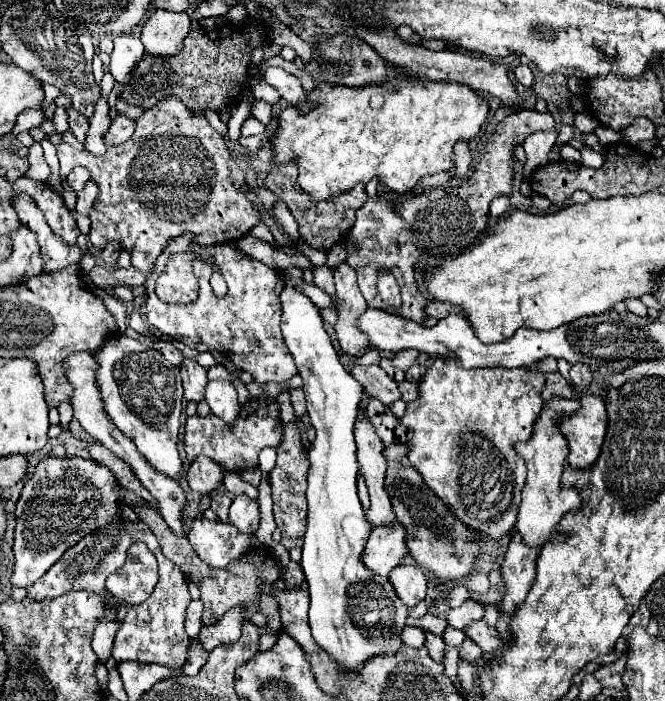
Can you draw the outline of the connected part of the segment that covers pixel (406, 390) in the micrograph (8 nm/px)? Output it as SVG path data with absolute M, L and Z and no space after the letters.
M403 381L403 383L399 383L399 391L401 391L401 395L403 395L403 401L405 401L405 403L415 401L415 397L419 395L419 383Z

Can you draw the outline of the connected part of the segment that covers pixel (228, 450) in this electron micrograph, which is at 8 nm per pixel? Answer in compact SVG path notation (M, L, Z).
M261 397L251 401L247 407L241 409L239 417L226 428L222 420L212 413L205 417L193 415L187 417L185 423L185 451L187 459L195 461L199 455L205 455L219 463L225 471L243 471L253 469L259 465L257 455L263 447L277 447L281 439L281 419L279 419L279 405L273 397Z

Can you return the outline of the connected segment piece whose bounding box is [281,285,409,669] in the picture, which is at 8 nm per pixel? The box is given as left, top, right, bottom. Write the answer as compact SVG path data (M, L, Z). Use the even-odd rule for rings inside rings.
M287 285L281 293L281 305L283 337L303 377L307 413L315 427L315 439L309 449L309 517L301 559L311 595L309 625L321 649L343 667L359 669L373 655L395 653L403 645L399 633L405 627L409 611L397 599L391 583L385 577L377 577L361 561L361 551L371 531L355 485L359 465L355 459L353 425L359 413L363 385L339 363L337 351L323 329L323 319L309 297Z

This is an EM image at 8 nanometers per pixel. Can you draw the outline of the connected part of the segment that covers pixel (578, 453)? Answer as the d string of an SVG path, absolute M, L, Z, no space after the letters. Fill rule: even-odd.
M581 395L581 407L575 415L563 417L559 429L569 441L569 465L589 469L601 453L607 431L607 411L601 395Z

